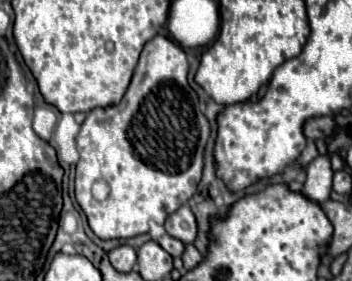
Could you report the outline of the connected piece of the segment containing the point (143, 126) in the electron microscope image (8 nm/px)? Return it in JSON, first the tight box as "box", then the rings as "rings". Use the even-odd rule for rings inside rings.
{"box":[76,35,210,239],"rings":[[[156,35],[144,45],[132,83],[118,105],[92,109],[76,137],[80,161],[76,163],[76,201],[88,217],[90,229],[100,239],[128,239],[148,233],[150,225],[162,225],[166,217],[184,205],[194,193],[204,171],[204,147],[210,139],[210,121],[200,111],[196,91],[188,85],[188,59],[180,45],[166,35]],[[96,179],[110,183],[108,199],[102,199]]]}

